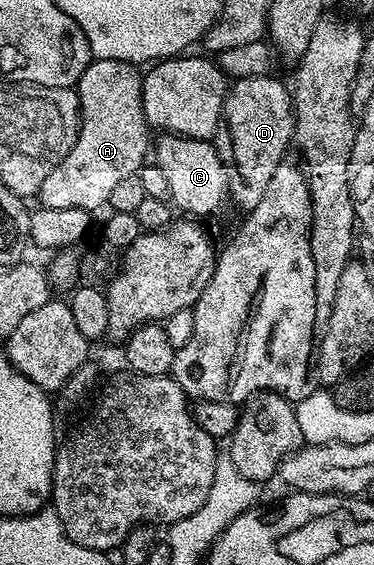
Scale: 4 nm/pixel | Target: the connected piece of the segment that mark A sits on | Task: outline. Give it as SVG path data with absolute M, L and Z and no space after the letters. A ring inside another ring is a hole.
M90 60L87 70L75 85L77 97L81 99L81 127L77 129L75 146L43 178L43 186L39 193L39 200L44 207L62 208L63 206L79 206L83 210L96 213L97 208L105 208L111 198L111 189L122 178L127 178L141 171L151 152L151 129L143 114L141 101L141 82L143 76L134 65L122 60Z

